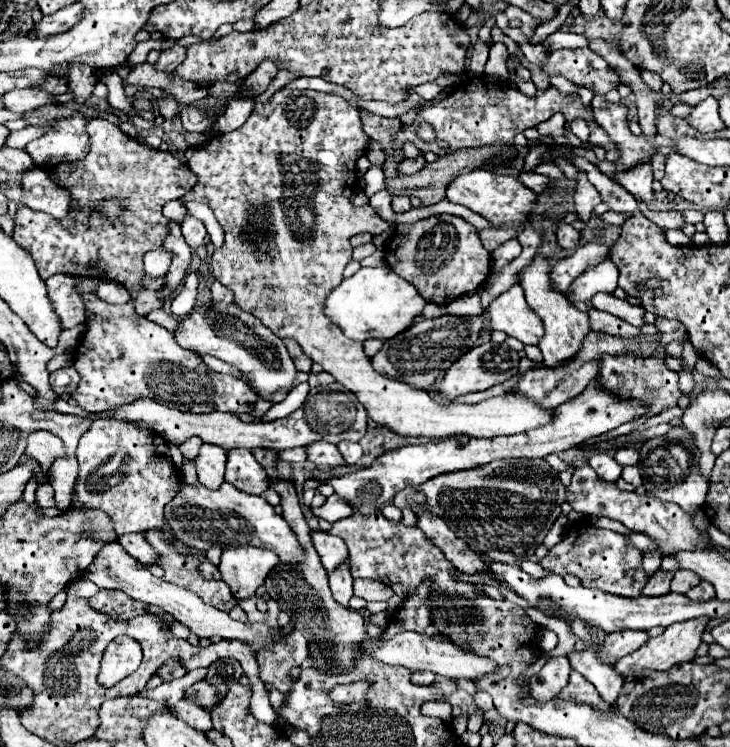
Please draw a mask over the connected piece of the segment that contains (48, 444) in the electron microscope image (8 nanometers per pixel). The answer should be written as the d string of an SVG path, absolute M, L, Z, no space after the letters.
M36 430L36 432L30 432L24 454L36 458L40 462L40 466L42 466L43 473L46 474L50 464L58 456L64 456L64 446L62 446L62 440L56 438L52 432Z

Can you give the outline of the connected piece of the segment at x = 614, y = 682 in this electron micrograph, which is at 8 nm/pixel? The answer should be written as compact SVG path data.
M594 644L590 650L570 654L568 660L574 670L578 670L586 680L590 680L590 684L594 684L606 704L614 704L620 696L624 678L614 670L614 666L606 666L596 658L598 648L600 644Z

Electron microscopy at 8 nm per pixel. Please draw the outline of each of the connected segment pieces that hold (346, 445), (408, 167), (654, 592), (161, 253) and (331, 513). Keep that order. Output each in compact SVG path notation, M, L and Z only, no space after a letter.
M340 442L338 444L338 450L344 456L346 464L358 464L362 460L362 456L364 456L362 446L356 444L356 442Z
M420 154L417 158L403 160L400 163L399 170L406 175L412 175L420 171L427 164L424 155Z
M658 570L656 574L652 574L642 590L644 596L664 596L670 592L670 580L672 580L674 574L668 574L668 572L662 572Z
M156 248L144 256L144 276L162 278L170 268L170 252Z
M336 494L328 496L326 502L320 506L320 508L312 508L314 516L316 518L324 518L328 522L336 522L336 520L342 520L342 518L348 518L352 514L352 508L340 500Z

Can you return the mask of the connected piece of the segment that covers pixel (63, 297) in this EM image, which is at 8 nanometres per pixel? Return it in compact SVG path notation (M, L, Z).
M54 274L46 280L48 296L54 312L60 318L62 328L74 328L86 320L86 308L82 294L74 288L74 278L66 274Z

